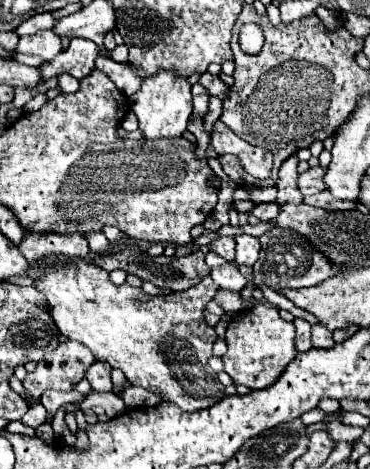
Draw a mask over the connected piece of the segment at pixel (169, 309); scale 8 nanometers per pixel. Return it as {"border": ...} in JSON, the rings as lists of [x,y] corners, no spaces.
{"border":[[[88,260],[52,264],[36,276],[36,290],[44,294],[44,308],[68,340],[84,344],[96,360],[120,368],[130,384],[142,386],[186,412],[216,404],[226,392],[216,372],[208,366],[216,332],[204,320],[204,306],[218,286],[200,282],[186,292],[148,296],[130,284],[114,286],[108,272]]]}

